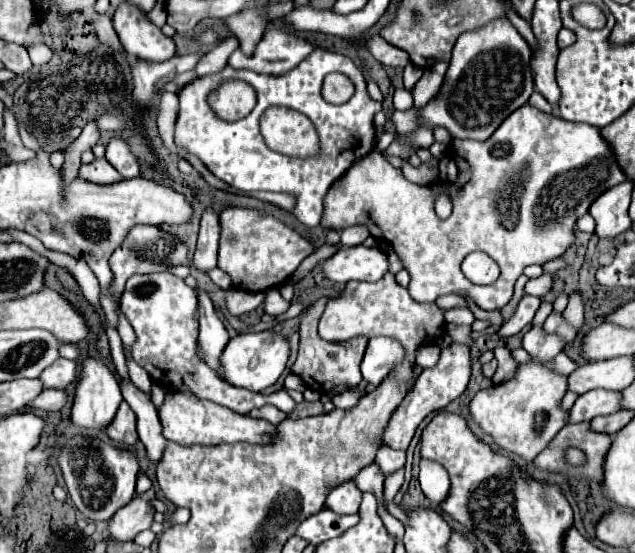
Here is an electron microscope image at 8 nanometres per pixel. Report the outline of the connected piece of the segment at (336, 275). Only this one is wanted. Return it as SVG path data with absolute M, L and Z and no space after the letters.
M341 247L323 263L323 275L333 283L379 281L387 273L387 255L381 249Z

